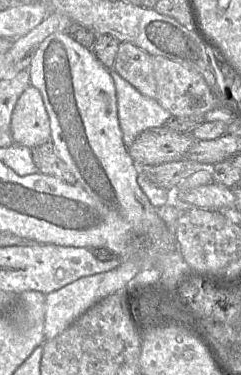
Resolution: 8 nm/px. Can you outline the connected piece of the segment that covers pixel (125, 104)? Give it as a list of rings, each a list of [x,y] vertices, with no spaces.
[[[113,68],[108,69],[108,72],[114,81],[119,125],[124,145],[128,149],[140,133],[163,126],[172,114],[155,98],[142,95]]]

